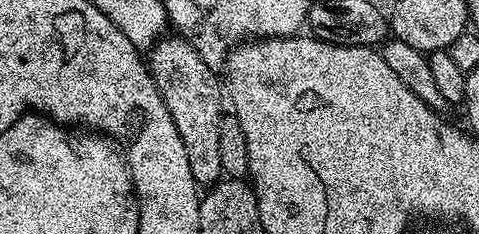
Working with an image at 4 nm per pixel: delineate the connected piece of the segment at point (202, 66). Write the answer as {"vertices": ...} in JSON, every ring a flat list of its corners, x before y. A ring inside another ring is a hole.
{"vertices":[[166,33,149,48,150,76,170,114,188,156,188,166,199,188,206,189,223,178,220,165,220,121,224,114,224,87,215,68,207,65,190,42,177,33]]}

